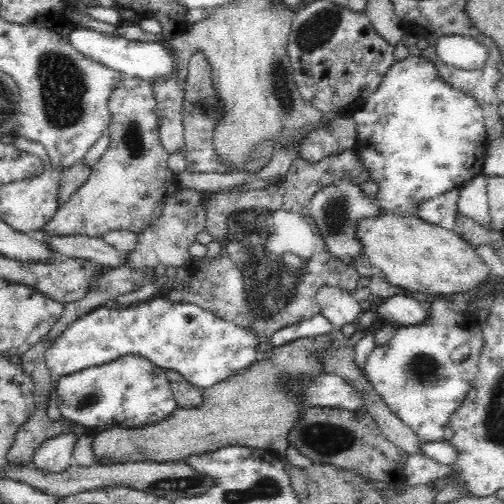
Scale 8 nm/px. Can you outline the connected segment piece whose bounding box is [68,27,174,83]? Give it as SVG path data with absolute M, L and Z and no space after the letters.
M70 27L71 33L68 41L76 51L80 51L84 57L98 61L112 70L121 72L123 76L138 77L149 83L150 80L162 80L172 72L174 58L168 49L155 41L129 41L124 37L116 37L114 34L99 33L95 30Z

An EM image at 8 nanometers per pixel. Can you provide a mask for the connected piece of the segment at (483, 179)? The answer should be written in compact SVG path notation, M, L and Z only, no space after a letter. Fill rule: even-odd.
M482 174L465 182L460 188L458 197L459 214L467 216L485 228L487 232L500 232L492 225L490 204L488 203L487 177Z

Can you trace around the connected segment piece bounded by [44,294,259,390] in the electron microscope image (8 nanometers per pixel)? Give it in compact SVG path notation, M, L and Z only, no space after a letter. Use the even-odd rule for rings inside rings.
M155 295L147 301L142 301L136 306L127 306L127 309L112 310L106 306L98 307L88 314L74 320L64 333L56 340L44 356L48 372L59 378L70 373L84 370L85 368L100 366L112 362L118 356L138 355L148 359L164 370L175 370L194 386L202 390L215 386L227 380L236 372L247 368L256 362L256 347L259 338L242 325L232 324L216 316L208 309L200 308L191 302L171 301L166 297Z

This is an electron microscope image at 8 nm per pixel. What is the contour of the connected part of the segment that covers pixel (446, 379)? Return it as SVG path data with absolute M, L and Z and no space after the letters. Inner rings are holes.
M450 299L436 300L430 304L429 316L420 324L398 327L395 336L383 348L375 348L368 356L365 374L376 394L394 415L402 419L416 434L420 442L450 440L453 430L449 420L463 403L478 372L478 354L483 348L481 325L462 316L462 308Z

